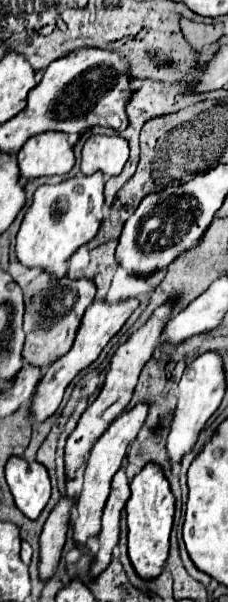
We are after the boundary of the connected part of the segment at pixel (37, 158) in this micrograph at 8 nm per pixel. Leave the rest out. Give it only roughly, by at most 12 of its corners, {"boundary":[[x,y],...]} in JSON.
{"boundary":[[43,132],[17,154],[21,178],[67,174],[75,164],[63,132]]}

